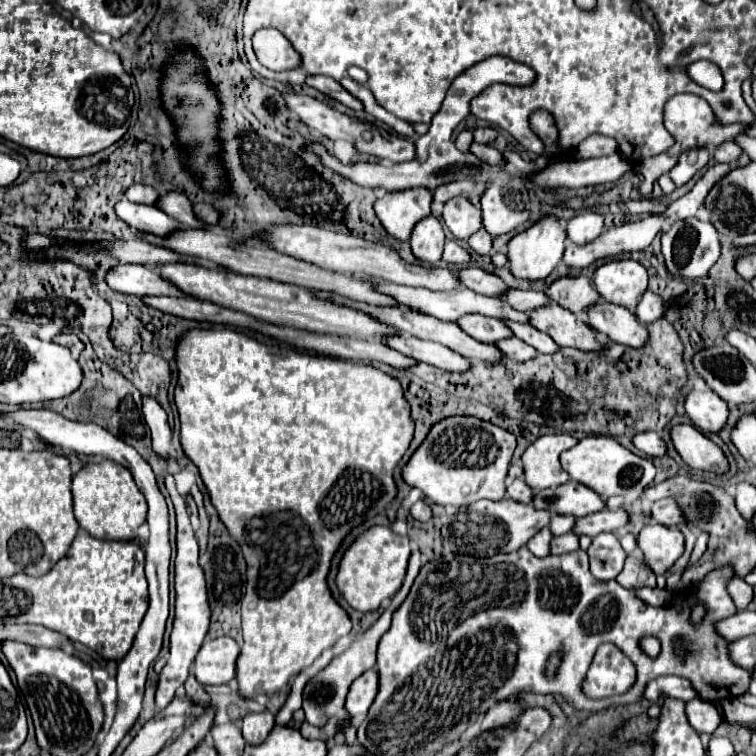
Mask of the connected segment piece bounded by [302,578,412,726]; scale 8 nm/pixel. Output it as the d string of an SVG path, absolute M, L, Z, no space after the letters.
M408 578L404 580L404 586L400 588L400 594L396 594L396 598L392 598L390 606L384 610L384 614L376 620L376 624L372 628L368 628L360 638L356 638L342 654L334 656L330 660L330 664L326 668L322 668L314 678L308 680L306 688L304 688L304 704L302 704L302 710L306 714L306 722L308 724L314 724L314 726L322 726L326 718L330 716L340 716L344 714L344 702L346 702L346 694L350 690L350 684L360 676L364 674L368 668L372 668L376 664L376 646L378 646L378 640L380 636L388 630L390 626L390 618L392 618L392 612L396 612L400 608L400 604L406 600L408 592L410 592L412 584L408 584Z

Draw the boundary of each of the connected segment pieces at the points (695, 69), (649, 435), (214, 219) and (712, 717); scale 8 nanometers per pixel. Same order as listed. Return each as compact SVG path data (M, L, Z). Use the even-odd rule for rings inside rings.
M698 60L698 62L690 64L688 74L694 82L698 82L700 86L704 86L708 90L718 92L724 88L724 78L720 74L720 68L708 60Z
M642 432L642 434L636 434L632 438L634 446L646 454L646 456L664 456L666 454L666 446L662 442L662 438L656 434L656 432Z
M196 204L196 214L200 214L200 220L204 220L206 224L218 224L222 216L220 210L212 204Z
M700 698L686 702L686 716L688 716L692 728L700 734L714 734L716 728L722 724L722 716L720 716L718 708Z

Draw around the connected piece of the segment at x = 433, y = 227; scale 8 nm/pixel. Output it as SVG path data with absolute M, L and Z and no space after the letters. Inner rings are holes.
M426 216L424 220L420 220L412 230L410 244L416 258L436 264L442 258L444 248L444 230L440 220L434 216Z

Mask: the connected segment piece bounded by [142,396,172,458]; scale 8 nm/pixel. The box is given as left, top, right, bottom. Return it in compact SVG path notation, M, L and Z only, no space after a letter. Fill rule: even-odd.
M142 396L142 412L146 418L146 424L152 432L152 448L160 456L168 456L170 452L170 426L168 426L168 416L164 408L156 402L152 396Z

